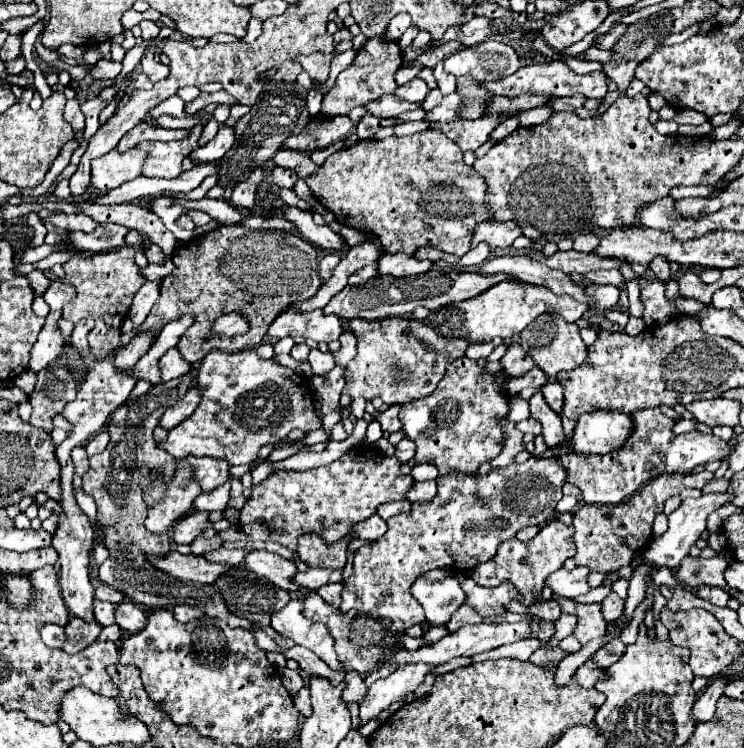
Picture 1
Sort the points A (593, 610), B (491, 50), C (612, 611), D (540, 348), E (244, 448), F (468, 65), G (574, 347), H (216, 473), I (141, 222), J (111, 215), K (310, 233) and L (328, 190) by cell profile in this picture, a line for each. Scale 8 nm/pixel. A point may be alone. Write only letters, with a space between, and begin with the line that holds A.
A
B F
C
D G
E
H
I J
K
L

